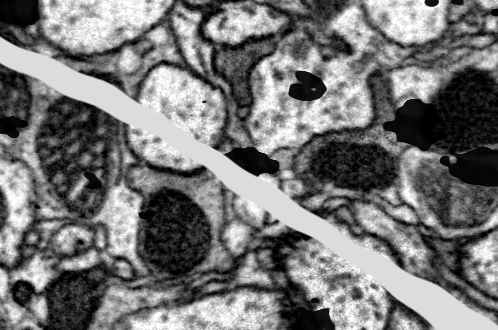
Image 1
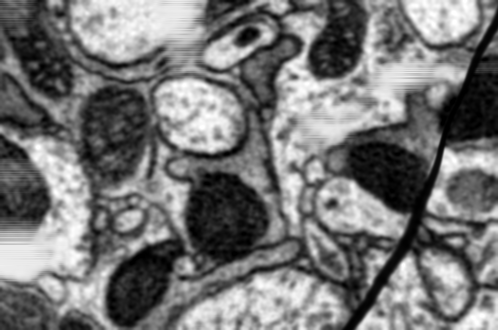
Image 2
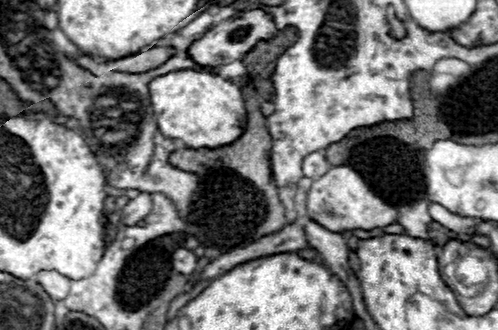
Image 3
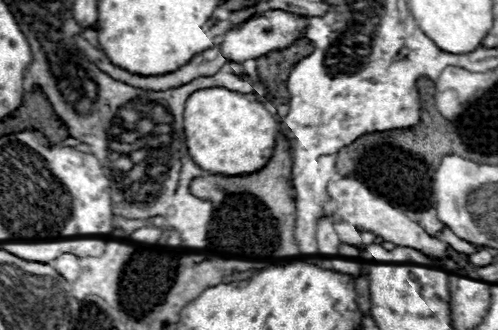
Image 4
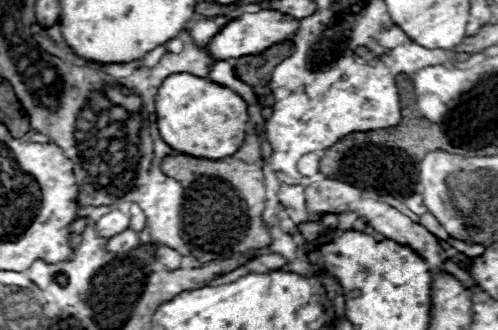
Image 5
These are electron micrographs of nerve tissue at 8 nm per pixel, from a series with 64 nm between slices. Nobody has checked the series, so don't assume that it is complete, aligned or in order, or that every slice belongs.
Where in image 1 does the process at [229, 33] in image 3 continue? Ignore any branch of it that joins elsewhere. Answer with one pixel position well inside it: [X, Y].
[247, 19]

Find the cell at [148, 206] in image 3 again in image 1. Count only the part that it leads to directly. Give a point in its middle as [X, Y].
[71, 240]

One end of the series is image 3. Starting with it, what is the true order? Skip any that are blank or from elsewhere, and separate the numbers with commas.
3, 2, 4, 5, 1

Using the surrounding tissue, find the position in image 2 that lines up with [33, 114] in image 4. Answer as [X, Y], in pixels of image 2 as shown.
[5, 106]

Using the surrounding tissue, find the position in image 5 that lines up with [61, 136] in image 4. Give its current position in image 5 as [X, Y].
[30, 125]

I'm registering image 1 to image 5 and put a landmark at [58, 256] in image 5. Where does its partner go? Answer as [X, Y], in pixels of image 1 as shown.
[19, 268]

